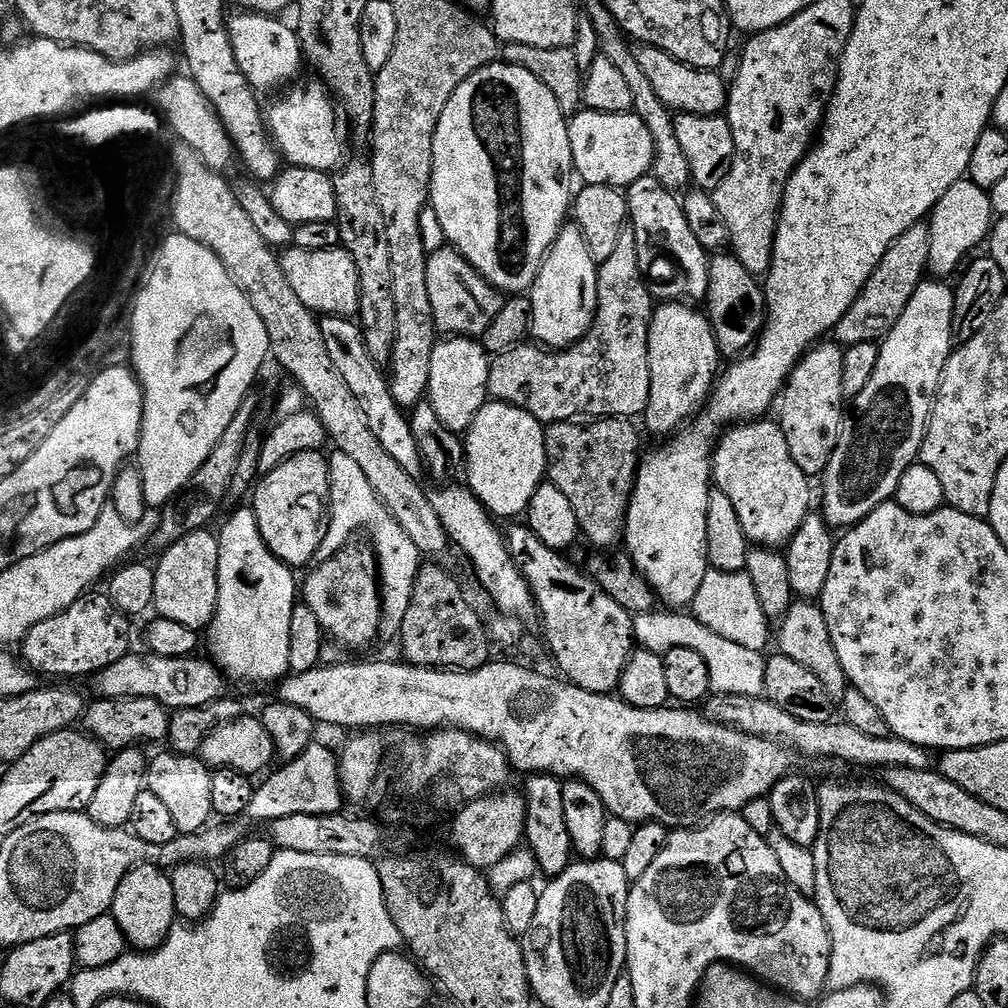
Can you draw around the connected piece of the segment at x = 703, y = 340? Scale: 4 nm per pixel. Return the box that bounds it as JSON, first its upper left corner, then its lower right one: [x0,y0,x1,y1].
[642,302,722,438]

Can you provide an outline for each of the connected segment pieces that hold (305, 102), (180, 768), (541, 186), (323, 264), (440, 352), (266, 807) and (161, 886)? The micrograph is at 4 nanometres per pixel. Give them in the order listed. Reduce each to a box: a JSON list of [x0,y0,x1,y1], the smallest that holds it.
[[266,83,345,173],[147,750,213,836],[430,62,574,294],[279,246,360,318],[427,336,490,434],[246,742,345,826],[110,864,177,954]]

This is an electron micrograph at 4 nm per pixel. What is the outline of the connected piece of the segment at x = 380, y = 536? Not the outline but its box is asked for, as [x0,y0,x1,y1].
[316,454,422,633]

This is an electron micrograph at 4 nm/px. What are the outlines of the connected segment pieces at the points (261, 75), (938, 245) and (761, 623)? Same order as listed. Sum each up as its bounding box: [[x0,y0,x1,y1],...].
[[228,10,306,94],[927,178,994,278],[690,571,770,652]]

